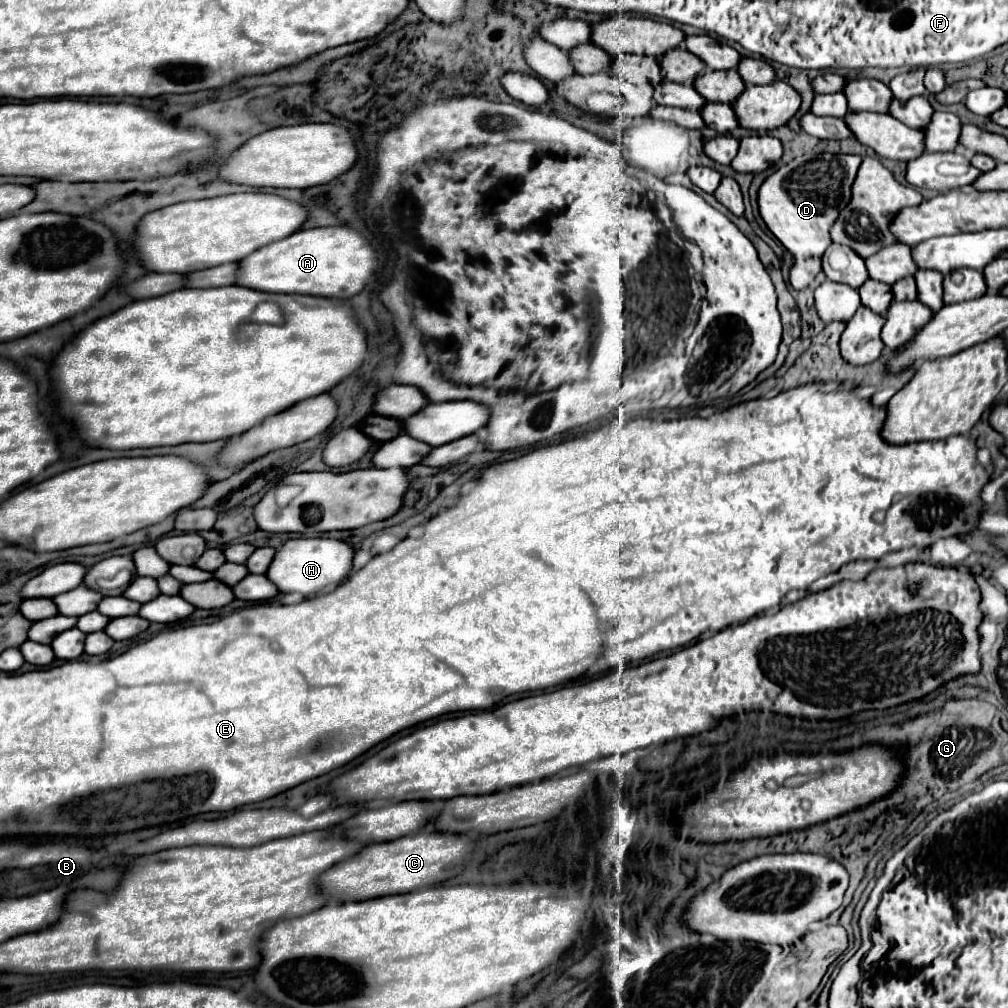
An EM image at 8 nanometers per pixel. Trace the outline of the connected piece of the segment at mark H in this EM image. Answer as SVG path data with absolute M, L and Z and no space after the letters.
M289 539L275 555L269 565L267 577L279 587L281 593L303 593L305 597L313 597L321 593L327 585L339 585L347 579L353 569L355 549L345 541L337 539Z

